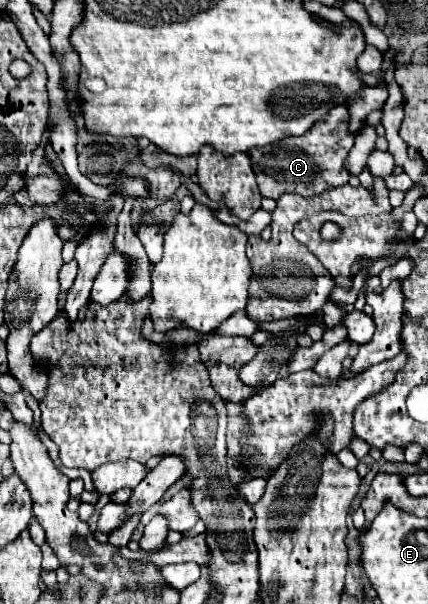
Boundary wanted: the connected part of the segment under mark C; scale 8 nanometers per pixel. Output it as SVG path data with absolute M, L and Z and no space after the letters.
M335 106L329 116L325 116L325 120L319 120L309 132L305 132L303 136L297 138L285 138L279 140L277 144L265 146L265 148L255 148L251 150L251 160L253 160L253 172L257 176L257 184L263 196L275 198L279 200L281 194L285 192L295 192L301 194L303 198L311 198L311 196L319 196L331 188L339 188L343 184L349 182L349 170L345 168L345 160L349 156L349 150L353 148L353 142L357 138L359 132L349 132L349 110L345 106Z

